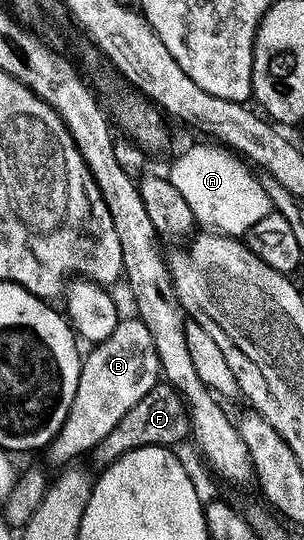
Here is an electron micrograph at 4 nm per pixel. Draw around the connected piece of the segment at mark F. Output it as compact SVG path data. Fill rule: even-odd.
M167 383L155 385L152 390L114 426L114 431L102 439L96 448L92 450L90 457L100 464L100 467L107 467L116 462L123 453L129 453L143 445L163 445L165 447L175 446L175 441L187 438L190 433L188 423L188 407L180 398L180 393Z

